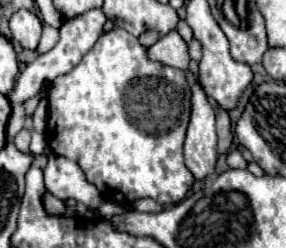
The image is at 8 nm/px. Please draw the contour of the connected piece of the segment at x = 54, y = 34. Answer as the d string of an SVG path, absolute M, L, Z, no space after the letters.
M43 23L43 37L41 37L41 43L39 43L37 51L39 53L47 53L49 49L53 49L53 45L57 43L57 39L59 39L59 29Z

